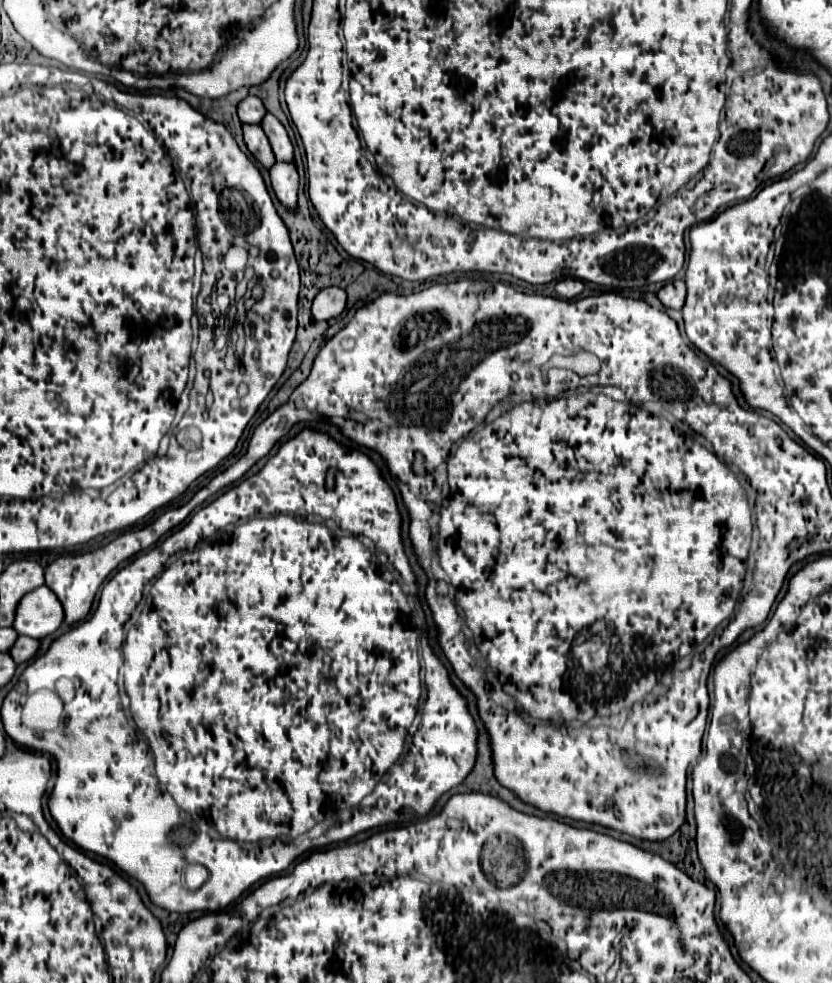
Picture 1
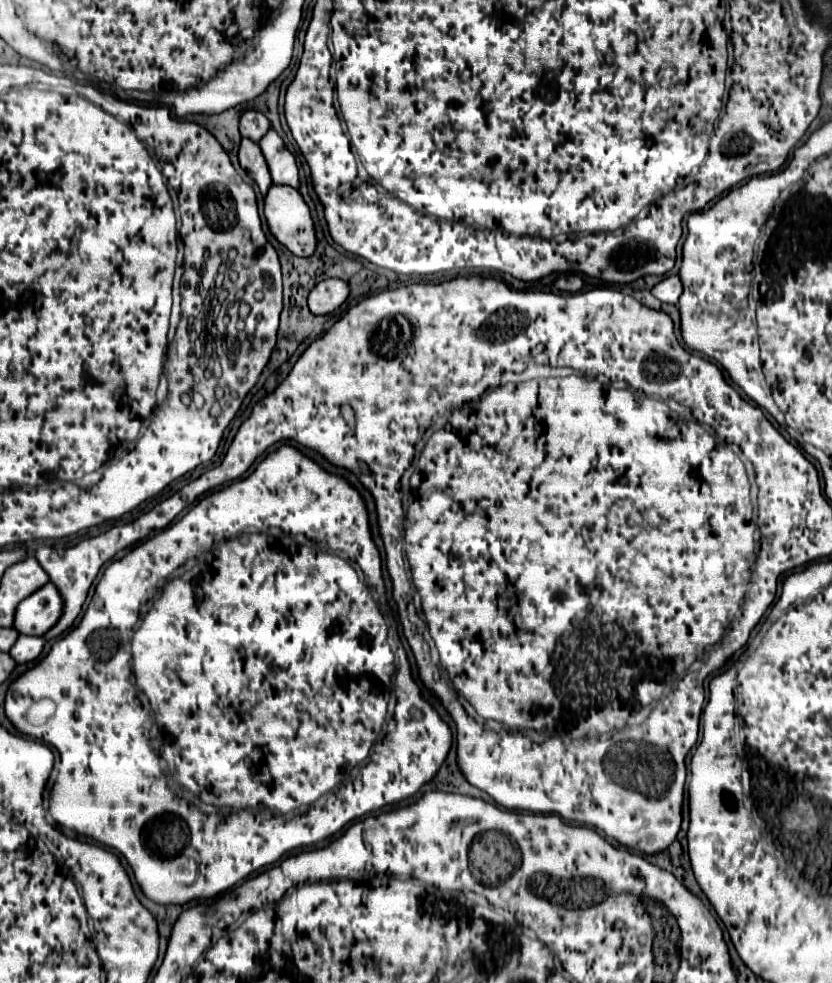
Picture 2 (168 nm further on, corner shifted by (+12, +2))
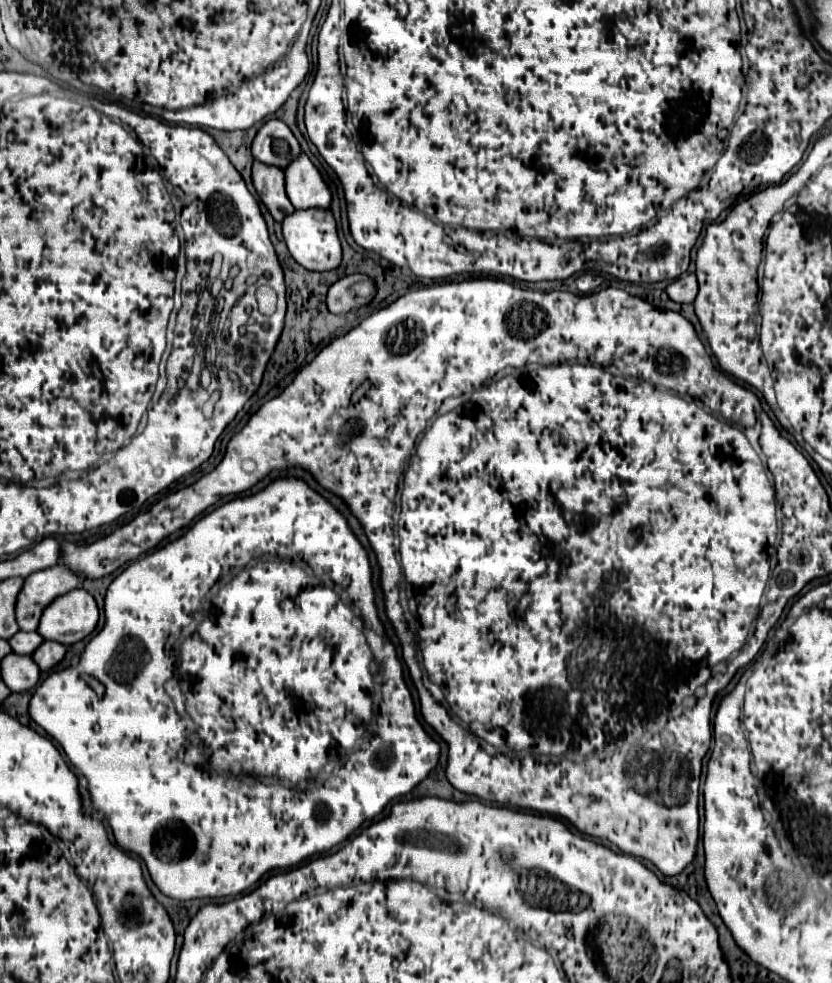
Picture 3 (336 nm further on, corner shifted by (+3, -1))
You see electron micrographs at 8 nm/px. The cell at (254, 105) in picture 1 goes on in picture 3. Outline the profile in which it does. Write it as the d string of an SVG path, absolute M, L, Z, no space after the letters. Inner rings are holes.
M269 119L261 125L253 139L253 157L275 167L285 167L301 151L289 127L279 119Z

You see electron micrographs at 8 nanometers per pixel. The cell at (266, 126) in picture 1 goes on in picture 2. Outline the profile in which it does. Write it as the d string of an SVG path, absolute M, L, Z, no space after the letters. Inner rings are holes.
M270 130L260 140L260 148L262 148L262 154L266 156L266 162L272 174L272 182L278 186L292 186L298 190L300 176L298 176L296 156L286 148L282 138L274 130Z

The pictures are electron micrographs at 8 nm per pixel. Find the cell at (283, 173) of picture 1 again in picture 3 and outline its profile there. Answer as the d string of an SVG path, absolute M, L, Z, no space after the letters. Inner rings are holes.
M295 209L289 213L283 223L283 237L293 255L293 259L309 271L329 271L337 269L341 263L341 245L337 237L335 219L329 209Z

